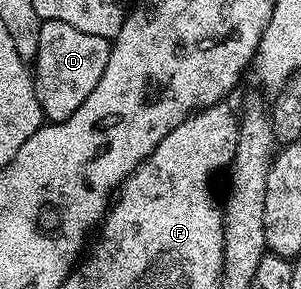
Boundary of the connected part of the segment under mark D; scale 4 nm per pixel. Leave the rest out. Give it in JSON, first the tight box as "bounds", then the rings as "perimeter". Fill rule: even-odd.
{"bounds":[34,21,112,122],"perimeter":[[[41,21],[38,31],[38,51],[34,58],[34,88],[36,98],[49,122],[65,121],[86,103],[90,91],[98,87],[112,50],[109,38],[86,35],[70,23]]]}

